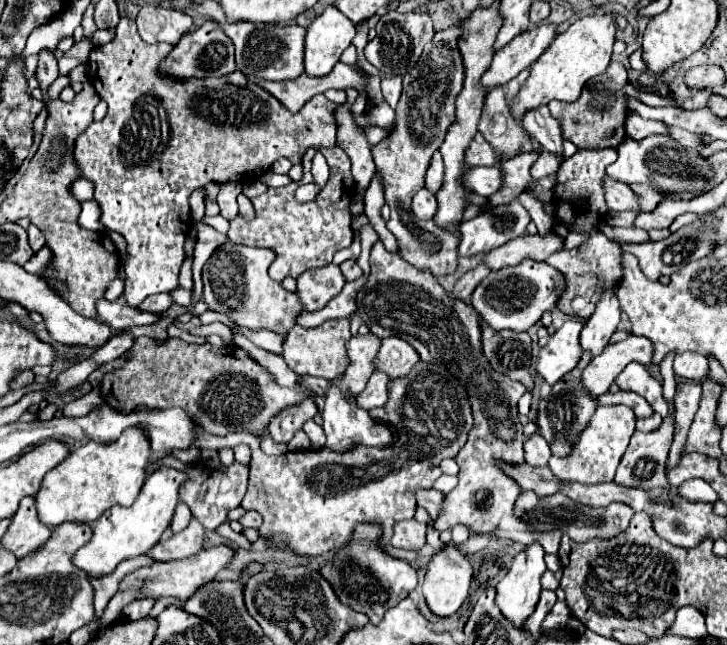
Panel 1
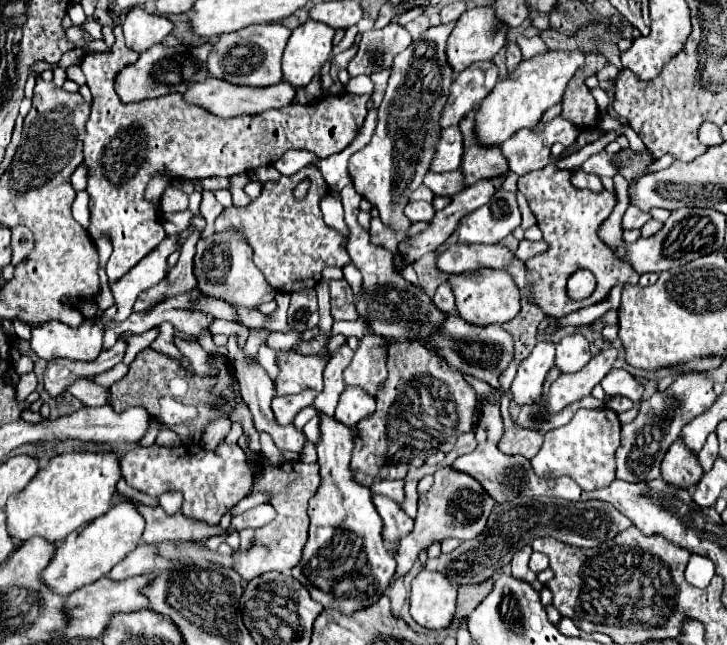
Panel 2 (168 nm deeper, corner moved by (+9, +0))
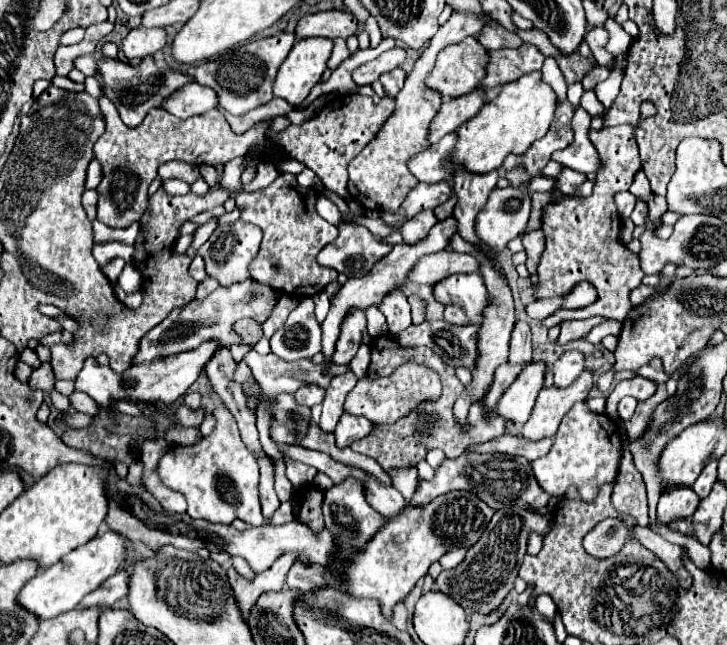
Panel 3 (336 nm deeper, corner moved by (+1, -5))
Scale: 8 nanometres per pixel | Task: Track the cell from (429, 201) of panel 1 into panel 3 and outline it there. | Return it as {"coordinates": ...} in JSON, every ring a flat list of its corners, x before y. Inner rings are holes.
{"coordinates":[[426,210,426,212,418,212,418,216,414,216,414,220,408,220,404,226,402,226,402,236,404,236,404,242,406,244,418,244,420,240,424,240,430,232,430,228,436,224,436,216,432,210]]}

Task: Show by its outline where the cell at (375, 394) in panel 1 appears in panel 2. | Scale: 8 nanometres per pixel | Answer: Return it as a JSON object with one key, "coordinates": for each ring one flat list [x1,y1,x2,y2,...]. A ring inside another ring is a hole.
{"coordinates":[[358,385,346,387,346,391,340,395,340,403,336,407,336,419,340,423,346,423,348,427,354,427,360,419,372,415,376,409,376,401,370,393,366,393]]}

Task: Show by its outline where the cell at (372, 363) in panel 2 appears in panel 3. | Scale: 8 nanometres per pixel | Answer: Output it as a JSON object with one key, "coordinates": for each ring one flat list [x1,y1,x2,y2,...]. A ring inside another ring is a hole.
{"coordinates":[[406,362,406,364,400,364,388,378,370,380,364,376,362,380,358,380,354,390,348,394,344,402,344,412,352,416,364,416,376,424,394,424,400,418,414,412,420,404,438,400,440,392,442,392,440,376,434,370,420,364]]}

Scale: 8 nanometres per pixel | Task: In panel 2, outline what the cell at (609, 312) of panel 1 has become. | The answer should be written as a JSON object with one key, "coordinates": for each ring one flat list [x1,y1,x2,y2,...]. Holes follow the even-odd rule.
{"coordinates":[[582,333,566,335,556,347,556,367,562,373,580,371,590,361,590,341]]}

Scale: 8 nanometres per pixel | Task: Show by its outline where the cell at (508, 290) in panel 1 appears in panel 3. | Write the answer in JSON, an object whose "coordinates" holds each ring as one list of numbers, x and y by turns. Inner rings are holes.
{"coordinates":[[454,274,434,284,434,298,448,306,460,306,472,322,482,318,482,308,486,306,484,280,478,274]]}

